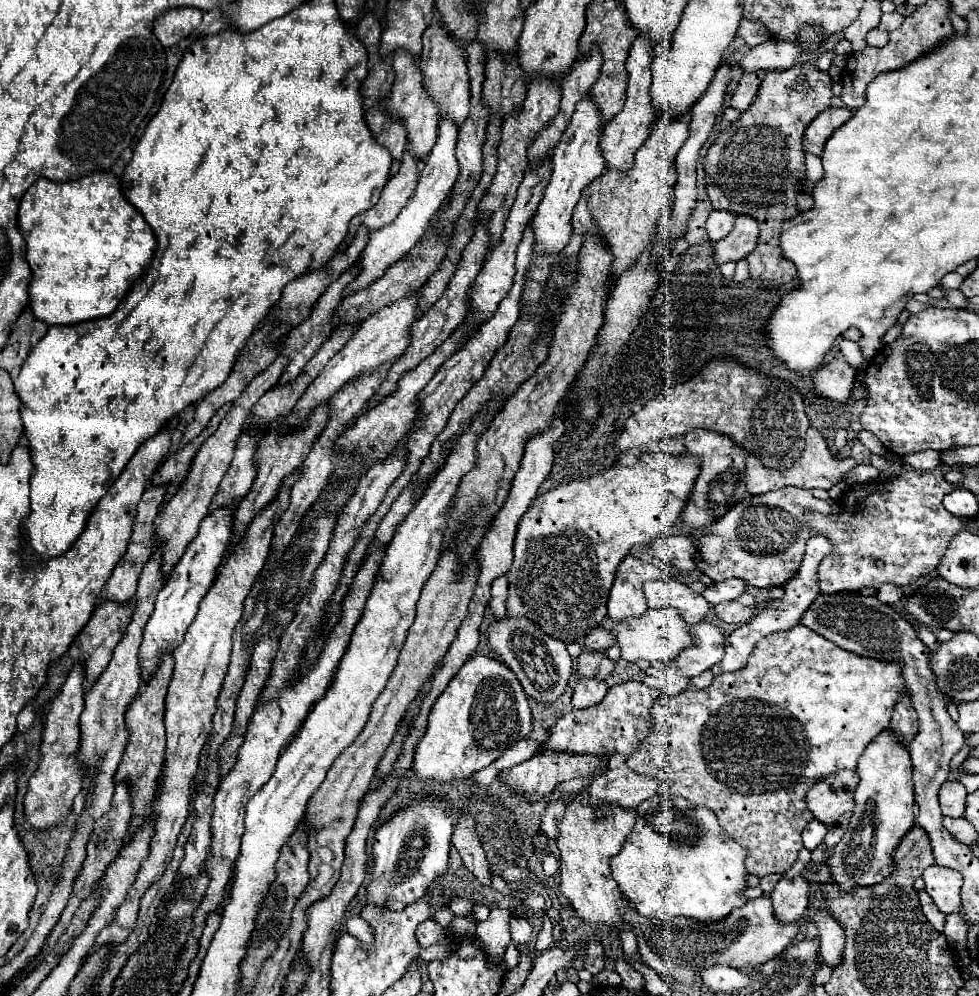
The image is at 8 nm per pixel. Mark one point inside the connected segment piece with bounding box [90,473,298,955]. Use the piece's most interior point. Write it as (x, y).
(201, 661)

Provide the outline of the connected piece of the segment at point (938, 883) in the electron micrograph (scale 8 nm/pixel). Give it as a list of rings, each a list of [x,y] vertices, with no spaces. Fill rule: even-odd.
[[[932,865],[922,873],[922,879],[926,881],[926,893],[934,899],[938,909],[944,915],[960,913],[960,887],[962,887],[962,875],[948,867]]]

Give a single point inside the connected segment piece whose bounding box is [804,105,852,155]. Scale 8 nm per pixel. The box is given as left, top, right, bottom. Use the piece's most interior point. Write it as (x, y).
(819, 131)

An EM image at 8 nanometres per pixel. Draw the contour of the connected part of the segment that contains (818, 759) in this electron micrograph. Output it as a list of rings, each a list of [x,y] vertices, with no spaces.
[[[796,625],[794,629],[778,631],[778,633],[772,633],[770,637],[764,637],[762,641],[758,641],[758,645],[754,647],[752,655],[748,657],[748,663],[744,669],[716,675],[714,681],[710,683],[710,687],[706,687],[706,689],[698,689],[698,687],[690,685],[688,689],[684,689],[678,695],[660,697],[652,709],[652,717],[654,717],[654,725],[656,725],[654,733],[650,735],[650,739],[646,739],[642,743],[642,747],[626,763],[630,765],[630,769],[634,769],[638,773],[662,779],[660,793],[668,791],[670,795],[680,795],[680,797],[688,799],[690,803],[696,803],[696,805],[702,805],[702,807],[708,807],[710,811],[714,811],[720,825],[740,845],[746,845],[748,873],[758,875],[758,877],[764,877],[770,873],[786,873],[794,865],[798,851],[802,849],[800,835],[802,835],[804,827],[814,819],[814,815],[806,809],[806,801],[804,801],[810,785],[814,785],[814,781],[820,781],[822,777],[828,777],[830,773],[838,773],[842,769],[856,769],[858,757],[864,753],[866,745],[890,727],[892,711],[906,691],[908,691],[908,687],[902,679],[900,663],[886,663],[886,661],[878,661],[878,659],[870,659],[870,657],[862,657],[862,655],[850,653],[850,651],[838,649],[838,645],[834,645],[832,641],[820,637],[818,633],[806,629],[804,625]]]

